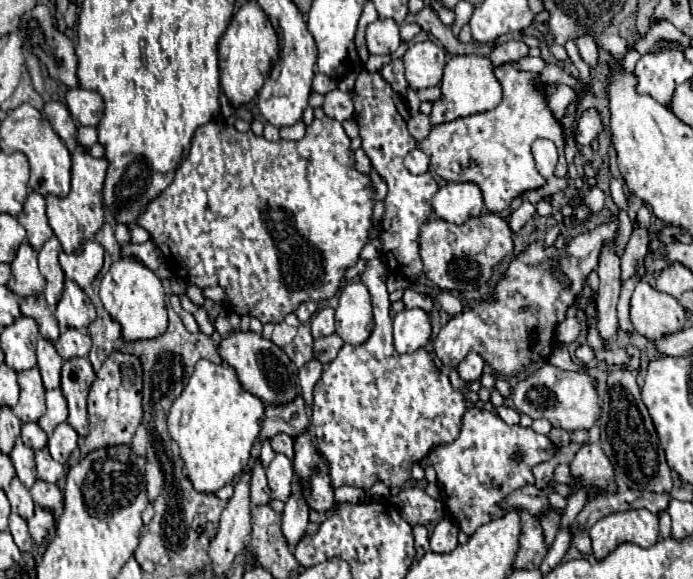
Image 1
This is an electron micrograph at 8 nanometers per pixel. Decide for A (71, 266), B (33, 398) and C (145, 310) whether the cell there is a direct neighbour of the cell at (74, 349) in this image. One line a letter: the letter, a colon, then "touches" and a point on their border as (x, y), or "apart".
A: apart
B: apart
C: apart

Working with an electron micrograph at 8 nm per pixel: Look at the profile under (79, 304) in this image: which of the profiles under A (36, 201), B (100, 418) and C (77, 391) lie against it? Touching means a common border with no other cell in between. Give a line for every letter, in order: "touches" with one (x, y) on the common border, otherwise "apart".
A: apart
B: apart
C: apart

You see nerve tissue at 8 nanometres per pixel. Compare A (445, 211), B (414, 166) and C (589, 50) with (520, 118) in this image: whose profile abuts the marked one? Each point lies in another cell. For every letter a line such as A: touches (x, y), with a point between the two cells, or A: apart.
A: touches (477, 185)
B: touches (426, 154)
C: apart

